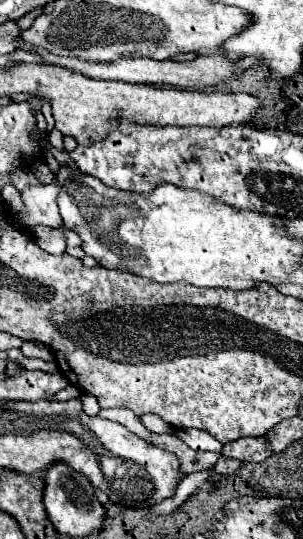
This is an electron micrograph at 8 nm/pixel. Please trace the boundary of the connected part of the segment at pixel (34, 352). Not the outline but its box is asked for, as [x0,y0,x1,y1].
[20,342,56,360]

